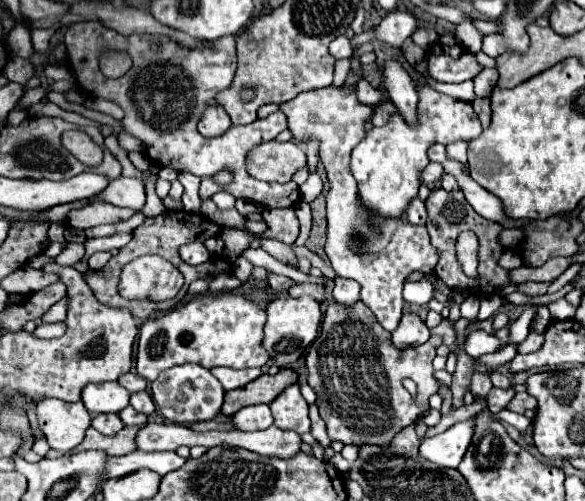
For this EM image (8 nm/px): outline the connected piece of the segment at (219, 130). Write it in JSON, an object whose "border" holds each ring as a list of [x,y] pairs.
{"border":[[[217,104],[209,106],[209,108],[205,110],[203,118],[201,118],[201,134],[203,134],[205,138],[221,136],[229,126],[231,126],[229,114],[227,114],[221,106],[217,106]]]}

